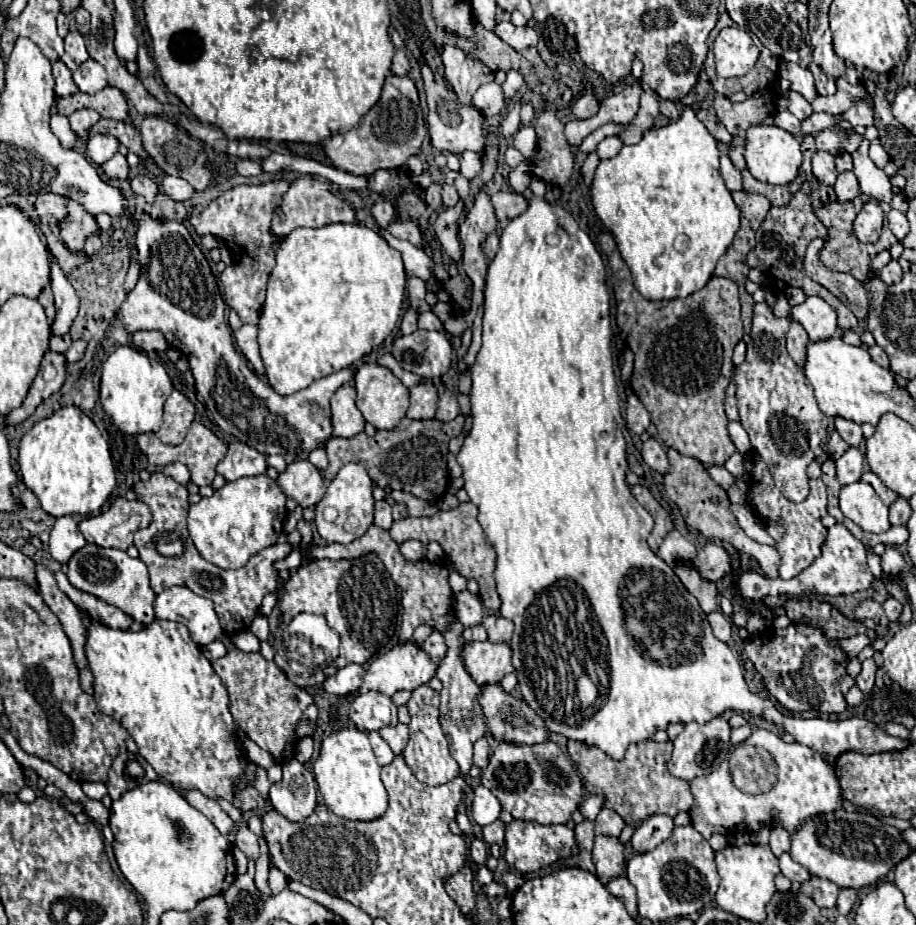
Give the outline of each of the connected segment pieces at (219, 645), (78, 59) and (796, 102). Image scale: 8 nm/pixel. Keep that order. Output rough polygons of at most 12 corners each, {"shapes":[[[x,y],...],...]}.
{"shapes":[[[219,640],[203,648],[207,660],[221,658],[225,650]],[[77,30],[65,36],[61,60],[73,72],[89,58]],[[797,92],[779,98],[777,108],[799,120],[813,114],[811,104]]]}

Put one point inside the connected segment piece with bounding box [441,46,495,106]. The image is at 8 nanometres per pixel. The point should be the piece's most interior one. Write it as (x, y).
(465, 75)

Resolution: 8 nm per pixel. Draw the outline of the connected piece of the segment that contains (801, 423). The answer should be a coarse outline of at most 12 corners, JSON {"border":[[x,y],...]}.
{"border":[[753,308],[735,366],[741,424],[781,494],[803,502],[811,420],[825,420],[785,350],[791,320]]}

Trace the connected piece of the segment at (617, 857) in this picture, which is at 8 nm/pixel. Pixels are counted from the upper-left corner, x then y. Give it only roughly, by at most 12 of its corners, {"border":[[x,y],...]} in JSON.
{"border":[[597,836],[593,864],[603,884],[621,876],[623,844]]}

